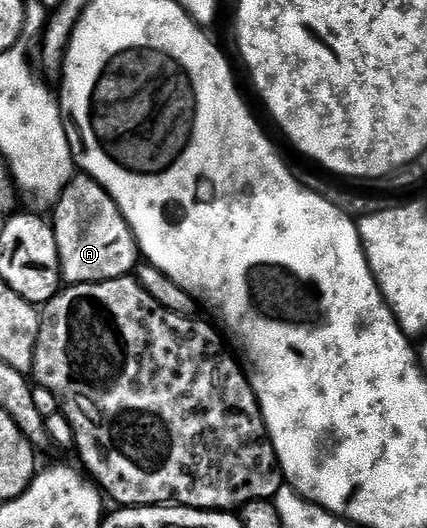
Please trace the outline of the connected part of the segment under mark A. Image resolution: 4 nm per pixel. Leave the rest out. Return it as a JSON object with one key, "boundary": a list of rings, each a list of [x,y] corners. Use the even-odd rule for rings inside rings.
{"boundary":[[[74,175],[52,209],[51,223],[59,246],[61,279],[66,285],[114,280],[130,275],[139,263],[137,240],[119,206],[99,182],[87,175]]]}

